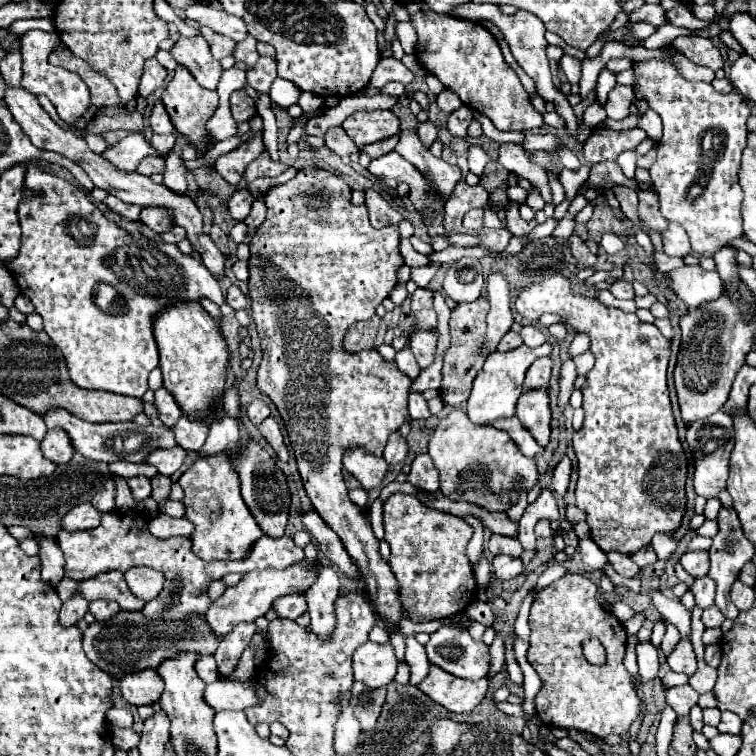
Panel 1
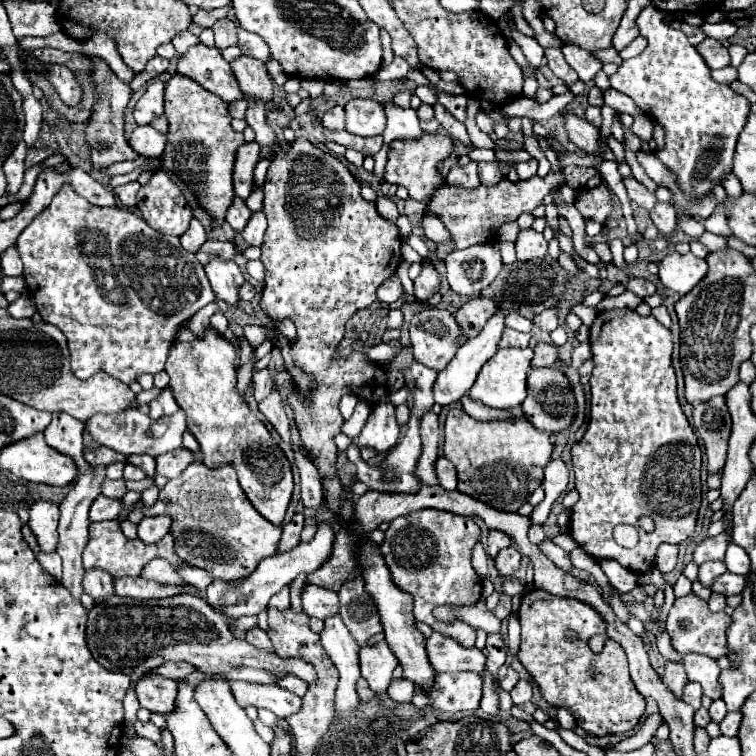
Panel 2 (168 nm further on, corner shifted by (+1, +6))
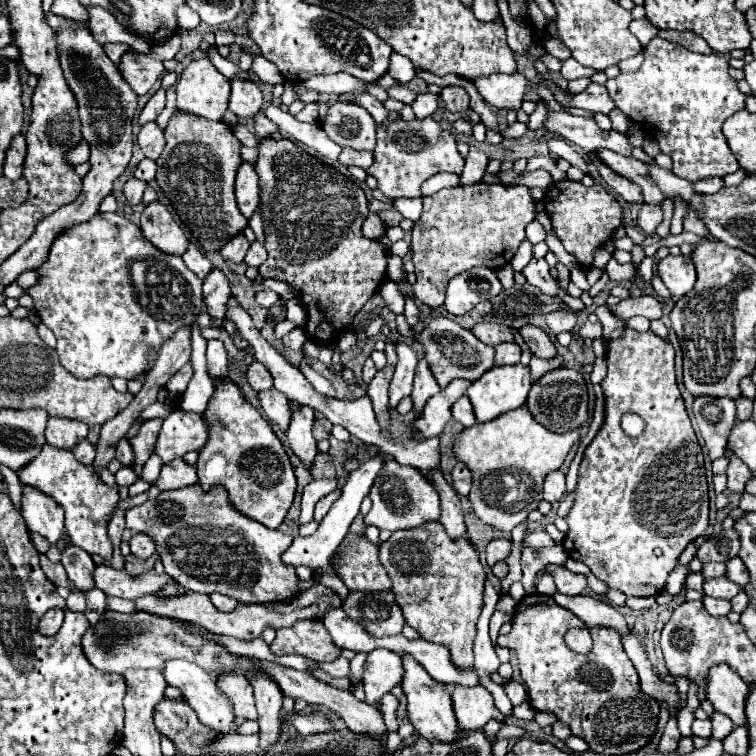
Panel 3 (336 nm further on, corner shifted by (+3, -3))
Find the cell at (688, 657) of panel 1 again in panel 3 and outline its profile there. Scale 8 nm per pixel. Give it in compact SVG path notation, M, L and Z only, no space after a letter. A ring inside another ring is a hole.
M716 665L710 669L710 679L706 685L708 701L716 711L728 715L734 725L746 725L744 703L750 693L748 683L740 679L728 665Z

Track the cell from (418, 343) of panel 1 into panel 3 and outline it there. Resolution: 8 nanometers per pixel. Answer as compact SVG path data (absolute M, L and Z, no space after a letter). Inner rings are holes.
M438 317L432 319L424 331L420 331L418 341L424 345L424 355L428 359L428 365L438 381L438 385L444 389L452 379L466 379L466 381L476 381L480 375L490 371L494 367L494 349L490 345L484 345L480 339L472 335L472 331L460 327L456 321L448 317Z

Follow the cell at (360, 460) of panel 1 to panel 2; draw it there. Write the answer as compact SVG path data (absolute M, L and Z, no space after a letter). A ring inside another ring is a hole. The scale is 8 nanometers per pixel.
M382 398L382 402L376 404L374 410L370 412L366 426L356 438L338 434L334 442L342 450L346 450L350 444L356 444L360 450L372 448L376 454L386 454L398 442L398 436L400 436L400 428L394 418L394 404L390 402L390 398Z

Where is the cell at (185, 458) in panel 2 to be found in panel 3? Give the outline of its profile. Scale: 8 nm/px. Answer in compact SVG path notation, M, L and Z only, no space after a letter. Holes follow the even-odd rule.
M174 459L172 463L166 463L162 467L156 487L166 491L166 489L182 489L194 483L198 483L194 465L188 465L184 459Z

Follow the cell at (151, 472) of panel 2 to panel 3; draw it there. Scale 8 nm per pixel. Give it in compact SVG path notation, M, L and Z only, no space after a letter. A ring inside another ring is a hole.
M122 439L120 443L116 443L116 457L122 461L122 465L132 463L132 447L130 447L128 439Z

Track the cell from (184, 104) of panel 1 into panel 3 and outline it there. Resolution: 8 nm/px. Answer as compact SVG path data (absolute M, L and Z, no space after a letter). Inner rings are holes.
M174 113L164 133L166 147L156 159L156 181L182 223L202 245L202 251L220 251L228 239L244 233L248 227L248 219L244 219L234 199L234 177L242 163L242 145L226 123L214 123L190 113Z

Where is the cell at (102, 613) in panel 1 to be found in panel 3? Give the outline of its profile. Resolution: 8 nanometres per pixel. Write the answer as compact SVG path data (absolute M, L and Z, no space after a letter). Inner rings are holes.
M68 541L68 547L64 547L64 555L60 559L60 563L64 565L70 581L78 587L78 589L84 589L84 591L90 591L94 589L94 579L92 579L92 571L94 571L94 561L92 557L76 547L72 541Z

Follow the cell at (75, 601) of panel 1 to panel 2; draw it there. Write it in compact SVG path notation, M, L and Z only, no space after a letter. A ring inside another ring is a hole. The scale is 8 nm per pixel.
M96 468L96 476L78 476L74 488L68 492L64 502L59 505L60 519L58 523L58 555L62 559L63 574L60 583L74 594L74 598L80 598L84 593L82 580L85 573L82 563L82 553L86 542L89 540L89 510L94 498L100 494L100 484L104 482L104 468Z

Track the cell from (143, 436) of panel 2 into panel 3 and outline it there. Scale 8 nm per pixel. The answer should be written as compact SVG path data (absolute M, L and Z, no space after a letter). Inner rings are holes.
M172 411L162 425L154 453L170 463L188 451L198 451L208 441L208 423L198 413Z

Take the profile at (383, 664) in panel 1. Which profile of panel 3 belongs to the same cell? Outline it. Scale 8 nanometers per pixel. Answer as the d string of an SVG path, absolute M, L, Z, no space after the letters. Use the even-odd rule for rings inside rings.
M376 649L368 653L362 679L366 701L370 705L376 705L384 693L390 693L396 685L402 683L402 675L404 675L402 659L400 655L394 655L394 651Z

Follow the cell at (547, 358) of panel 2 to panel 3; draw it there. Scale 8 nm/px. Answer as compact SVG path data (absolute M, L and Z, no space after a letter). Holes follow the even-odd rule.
M524 325L520 329L520 335L522 335L522 339L526 341L526 345L530 347L530 351L536 357L542 357L542 359L556 357L556 353L558 353L556 345L554 345L552 337L544 329L540 329L536 325Z

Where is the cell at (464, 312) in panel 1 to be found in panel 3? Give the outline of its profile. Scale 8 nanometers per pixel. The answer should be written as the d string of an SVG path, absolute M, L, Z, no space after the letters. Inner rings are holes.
M480 321L480 323L472 329L472 333L474 333L482 343L492 345L492 347L496 347L496 345L500 345L500 343L504 343L504 341L516 341L514 335L512 335L512 329L506 327L506 325L498 325L498 323L484 323L484 321Z

